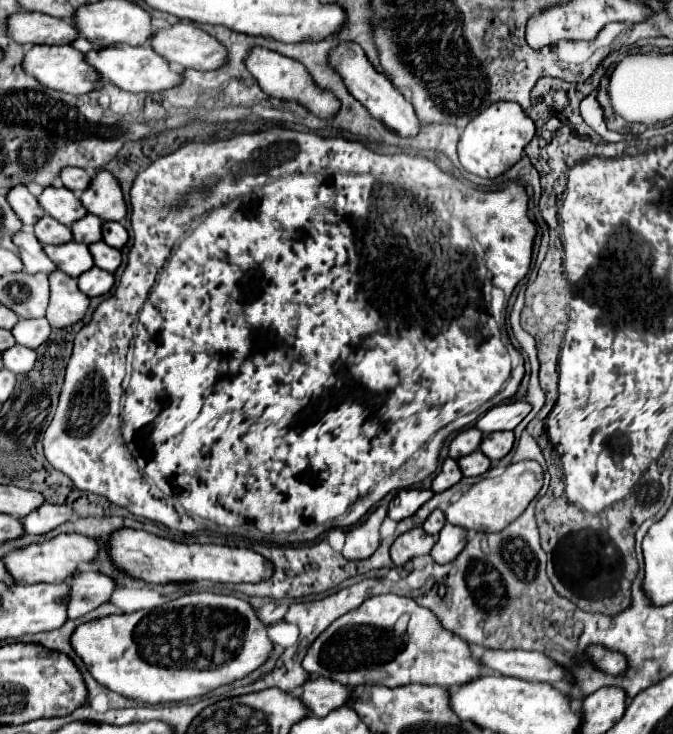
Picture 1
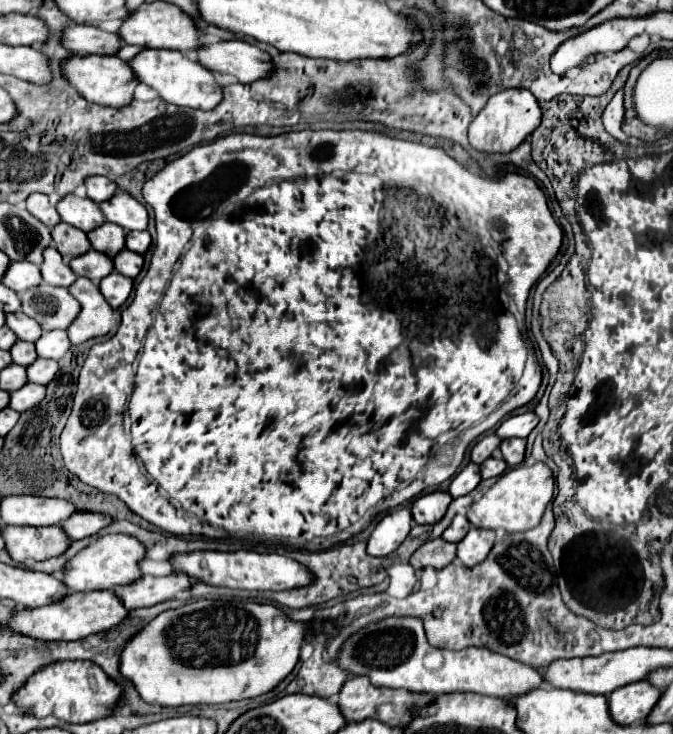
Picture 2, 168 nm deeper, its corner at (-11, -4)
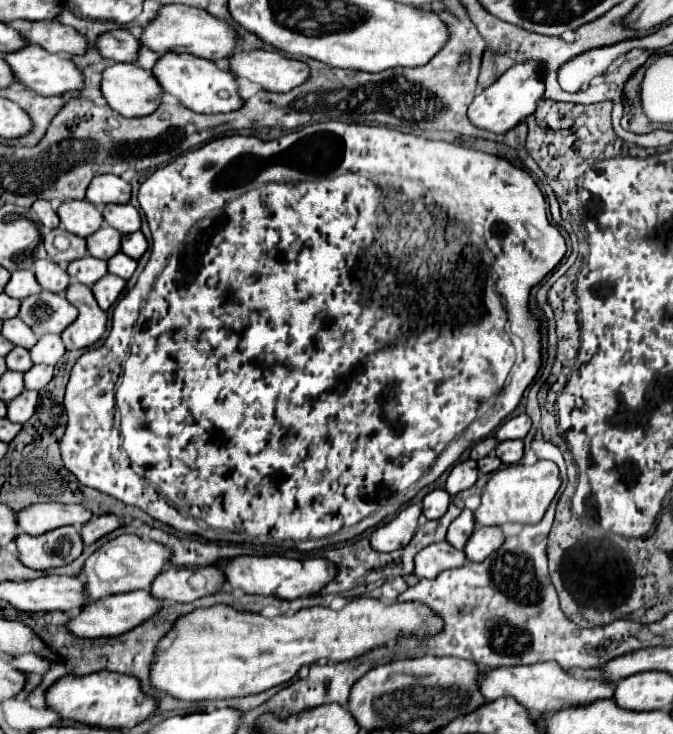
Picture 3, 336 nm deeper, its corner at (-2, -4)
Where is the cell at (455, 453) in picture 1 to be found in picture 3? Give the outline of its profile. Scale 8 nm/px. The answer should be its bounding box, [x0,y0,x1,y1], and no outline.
[470,435,496,461]

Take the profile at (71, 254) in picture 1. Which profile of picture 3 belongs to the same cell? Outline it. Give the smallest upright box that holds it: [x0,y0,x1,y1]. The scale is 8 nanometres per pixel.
[68,255,106,287]

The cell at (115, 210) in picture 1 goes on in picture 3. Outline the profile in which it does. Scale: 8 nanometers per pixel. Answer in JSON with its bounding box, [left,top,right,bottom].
[102,203,140,235]

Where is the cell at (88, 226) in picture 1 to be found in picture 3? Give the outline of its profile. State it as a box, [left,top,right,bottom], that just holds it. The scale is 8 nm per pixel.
[86,225,122,259]

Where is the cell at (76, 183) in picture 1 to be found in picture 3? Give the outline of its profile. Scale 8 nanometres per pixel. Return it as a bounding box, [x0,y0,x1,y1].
[86,175,130,205]

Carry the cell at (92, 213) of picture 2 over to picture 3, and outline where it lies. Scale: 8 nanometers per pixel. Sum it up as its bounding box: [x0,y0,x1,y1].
[58,199,102,237]

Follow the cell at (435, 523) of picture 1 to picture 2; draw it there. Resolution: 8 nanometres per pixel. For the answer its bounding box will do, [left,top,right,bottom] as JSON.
[443,515,471,543]

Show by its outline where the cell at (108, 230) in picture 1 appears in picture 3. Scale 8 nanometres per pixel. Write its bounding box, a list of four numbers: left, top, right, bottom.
[122,231,148,259]

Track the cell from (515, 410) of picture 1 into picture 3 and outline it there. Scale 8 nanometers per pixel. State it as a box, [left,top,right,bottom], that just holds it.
[494,413,530,441]

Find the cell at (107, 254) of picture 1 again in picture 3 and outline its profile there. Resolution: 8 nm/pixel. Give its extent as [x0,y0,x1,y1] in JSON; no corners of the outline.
[108,253,136,281]

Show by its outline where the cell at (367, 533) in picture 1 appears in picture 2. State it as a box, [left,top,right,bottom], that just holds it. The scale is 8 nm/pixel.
[367,503,411,557]

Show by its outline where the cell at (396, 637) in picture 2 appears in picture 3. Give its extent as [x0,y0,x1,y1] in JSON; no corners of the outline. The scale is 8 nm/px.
[478,663,612,713]

